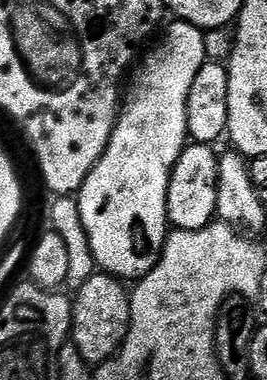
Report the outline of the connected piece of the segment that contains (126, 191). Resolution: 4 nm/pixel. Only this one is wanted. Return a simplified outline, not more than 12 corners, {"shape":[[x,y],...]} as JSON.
{"shape":[[204,30],[142,58],[77,194],[96,266],[144,277],[169,236]]}

